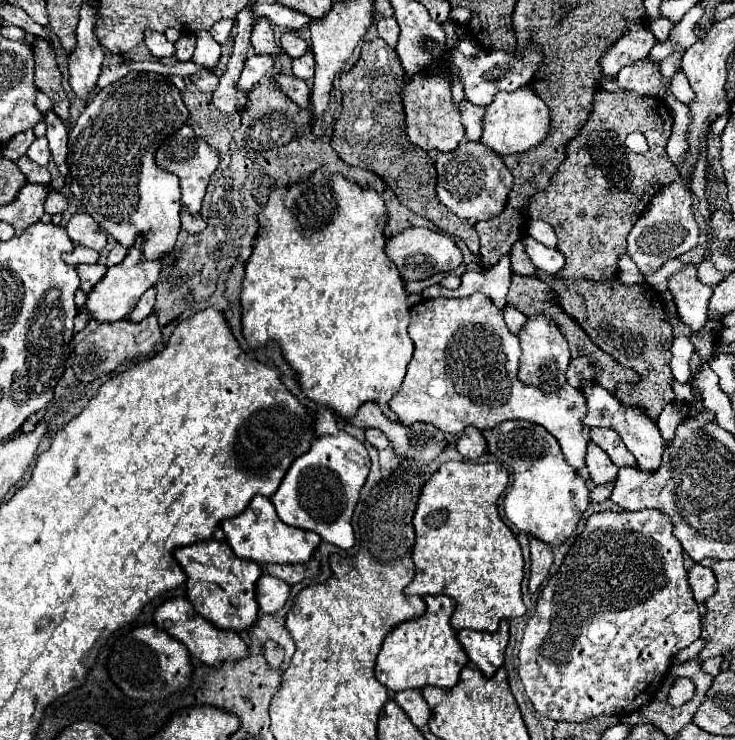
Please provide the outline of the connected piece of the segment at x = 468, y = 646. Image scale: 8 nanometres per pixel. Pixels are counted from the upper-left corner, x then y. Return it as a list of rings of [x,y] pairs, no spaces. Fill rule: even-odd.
[[[501,621],[495,633],[463,629],[457,633],[457,639],[463,645],[467,657],[483,671],[483,675],[493,677],[493,673],[503,665],[505,659],[505,647],[509,641],[509,623]]]

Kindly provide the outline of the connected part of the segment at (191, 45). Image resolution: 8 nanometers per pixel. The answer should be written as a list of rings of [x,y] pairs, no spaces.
[[[183,33],[181,39],[175,43],[175,57],[179,61],[191,61],[193,51],[195,51],[195,35]]]

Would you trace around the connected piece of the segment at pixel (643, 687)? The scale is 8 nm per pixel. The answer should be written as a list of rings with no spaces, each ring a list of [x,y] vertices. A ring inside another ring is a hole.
[[[643,509],[635,513],[615,513],[615,511],[599,511],[593,513],[587,523],[585,531],[579,535],[579,539],[573,543],[569,553],[563,559],[563,565],[559,567],[557,575],[549,579],[549,583],[543,587],[539,599],[537,599],[537,611],[527,623],[523,631],[523,641],[519,649],[519,677],[523,681],[525,693],[535,705],[537,713],[541,717],[553,719],[553,721],[589,721],[599,715],[619,715],[623,717],[625,713],[639,711],[643,705],[655,699],[657,687],[661,681],[667,677],[667,671],[673,663],[675,653],[681,649],[689,647],[693,641],[701,637],[701,611],[699,605],[693,599],[691,587],[687,583],[687,571],[683,567],[683,547],[681,543],[673,537],[673,525],[671,521],[661,513],[653,509]]]

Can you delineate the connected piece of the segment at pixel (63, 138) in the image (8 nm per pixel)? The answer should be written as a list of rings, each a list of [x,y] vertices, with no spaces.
[[[53,109],[47,111],[45,123],[47,123],[47,139],[49,139],[51,155],[53,155],[55,163],[59,165],[61,175],[67,175],[67,167],[65,167],[65,157],[67,157],[67,127],[65,127],[65,123],[55,115]]]

